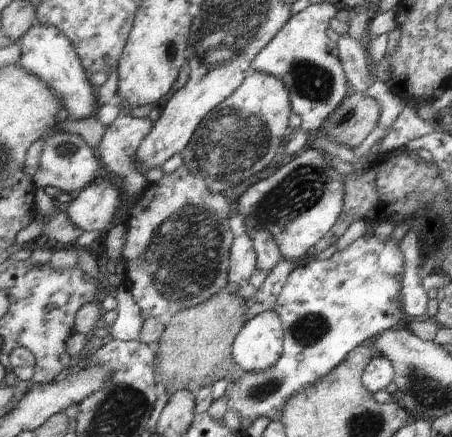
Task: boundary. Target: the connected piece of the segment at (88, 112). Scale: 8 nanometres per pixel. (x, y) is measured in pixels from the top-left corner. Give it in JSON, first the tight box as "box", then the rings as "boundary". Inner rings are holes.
{"box":[19,21,99,120],"boundary":[[[38,21],[37,24],[33,24],[29,32],[20,37],[19,41],[23,52],[22,66],[50,85],[53,93],[64,103],[65,117],[73,120],[95,117],[95,112],[99,108],[97,90],[91,85],[90,73],[82,66],[74,45],[66,33],[56,25]]]}

